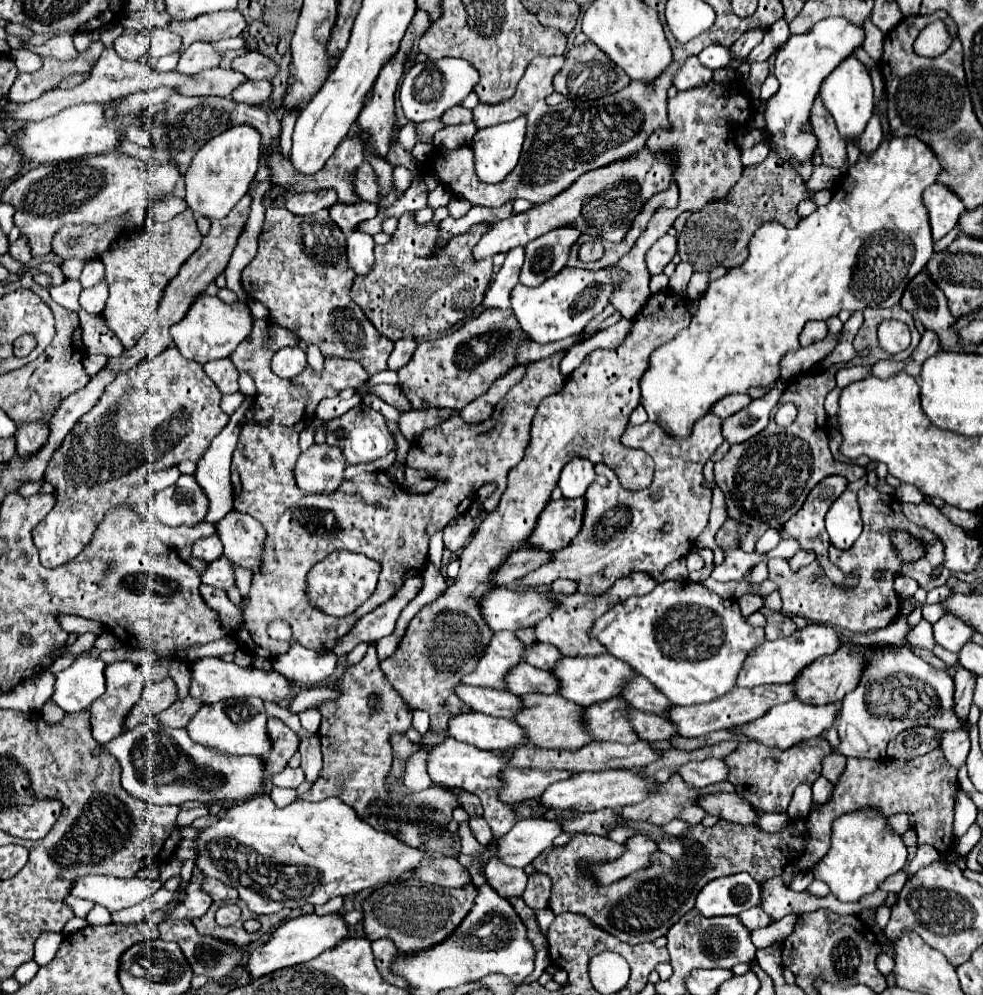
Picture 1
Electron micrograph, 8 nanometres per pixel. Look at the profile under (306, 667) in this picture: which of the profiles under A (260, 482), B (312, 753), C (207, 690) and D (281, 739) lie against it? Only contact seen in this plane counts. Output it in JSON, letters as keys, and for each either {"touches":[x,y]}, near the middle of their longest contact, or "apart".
{"A":{"touches":[311,648]},"B":"apart","C":{"touches":[278,670]},"D":"apart"}

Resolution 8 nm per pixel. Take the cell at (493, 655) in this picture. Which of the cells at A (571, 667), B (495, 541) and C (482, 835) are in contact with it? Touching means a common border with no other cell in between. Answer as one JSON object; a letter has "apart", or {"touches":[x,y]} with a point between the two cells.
{"A":"apart","B":{"touches":[480,659]},"C":"apart"}

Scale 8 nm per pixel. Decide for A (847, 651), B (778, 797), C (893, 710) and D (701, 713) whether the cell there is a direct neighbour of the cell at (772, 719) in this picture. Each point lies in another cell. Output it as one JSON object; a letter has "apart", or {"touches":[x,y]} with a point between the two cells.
{"A":{"touches":[816,704]},"B":{"touches":[799,744]},"C":{"touches":[838,715]},"D":{"touches":[764,714]}}

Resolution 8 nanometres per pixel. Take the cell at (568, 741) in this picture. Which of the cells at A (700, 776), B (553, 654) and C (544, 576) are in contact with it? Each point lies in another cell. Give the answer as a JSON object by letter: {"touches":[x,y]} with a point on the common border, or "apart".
{"A":"apart","B":"apart","C":"apart"}

